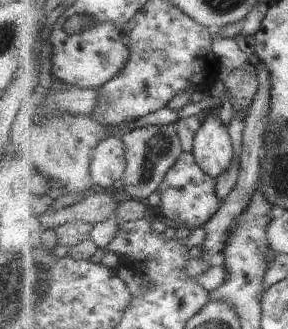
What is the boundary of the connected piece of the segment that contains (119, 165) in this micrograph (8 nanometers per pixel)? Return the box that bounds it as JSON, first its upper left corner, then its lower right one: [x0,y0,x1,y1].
[90,138,127,189]

